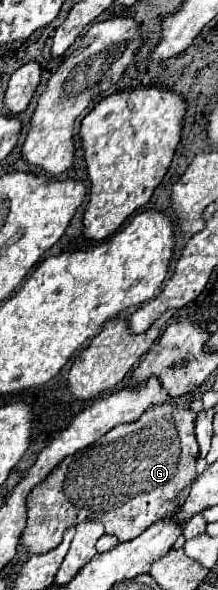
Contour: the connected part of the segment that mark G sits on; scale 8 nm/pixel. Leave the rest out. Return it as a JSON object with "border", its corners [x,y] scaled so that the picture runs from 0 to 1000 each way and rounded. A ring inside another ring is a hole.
{"border":[[[775,683],[693,690],[647,703],[638,714],[537,720],[427,754],[344,771],[289,778],[197,819],[179,819],[124,842],[124,890],[96,907],[96,920],[142,941],[216,937],[280,920],[298,897],[372,883],[427,880],[472,883],[482,903],[528,907],[546,917],[592,917],[647,907],[711,883],[748,883],[821,866],[812,842],[894,812],[894,781],[913,775],[913,758],[894,747],[894,710],[904,697],[849,690],[794,690]]]}

